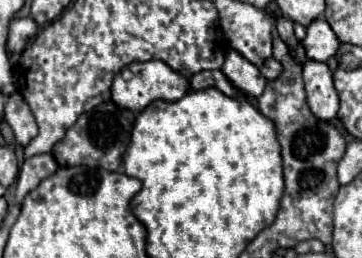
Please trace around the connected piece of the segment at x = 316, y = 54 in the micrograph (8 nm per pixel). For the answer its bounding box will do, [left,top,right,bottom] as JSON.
[301,18,339,62]

